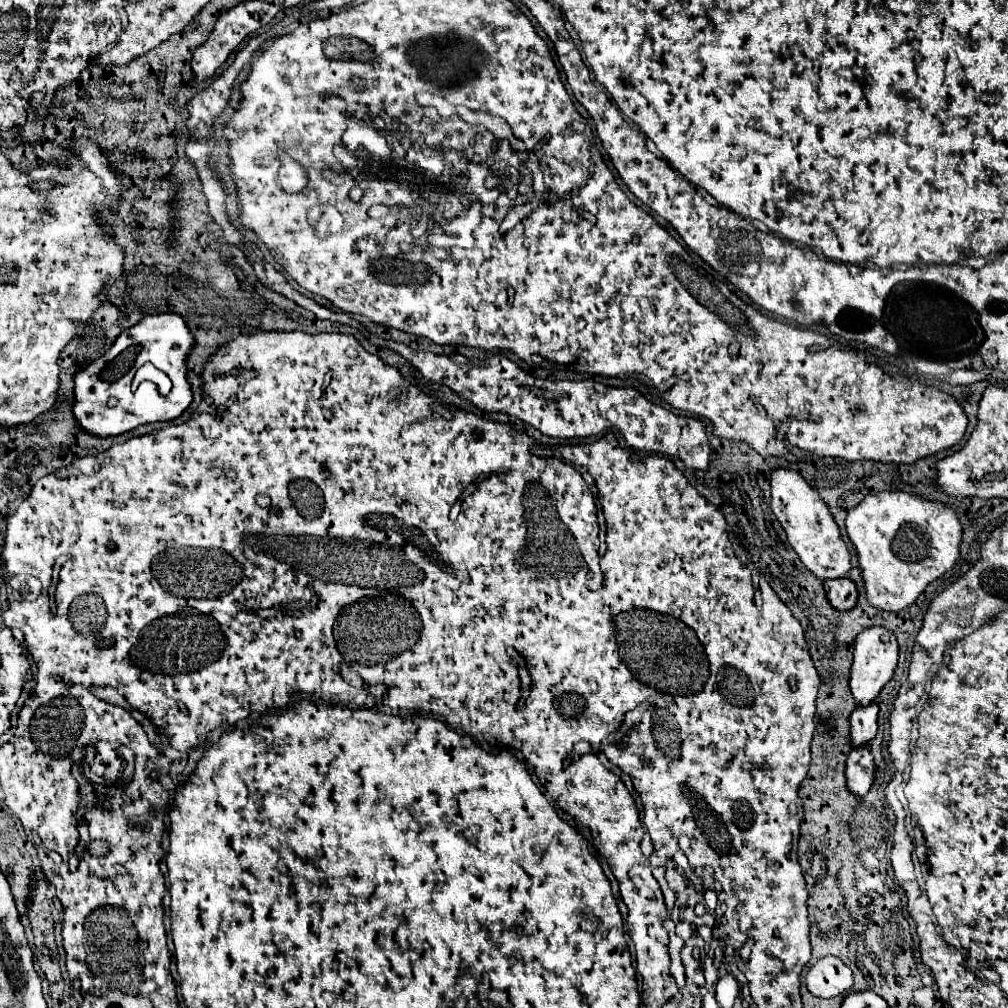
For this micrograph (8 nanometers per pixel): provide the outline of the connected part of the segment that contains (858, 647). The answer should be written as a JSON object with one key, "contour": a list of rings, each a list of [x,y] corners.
{"contour":[[[870,626],[870,628],[862,630],[856,638],[856,644],[854,644],[854,664],[852,664],[852,676],[850,676],[850,690],[856,698],[856,704],[866,706],[872,700],[876,700],[880,690],[894,676],[896,664],[898,664],[898,640],[896,640],[896,636],[882,626]]]}

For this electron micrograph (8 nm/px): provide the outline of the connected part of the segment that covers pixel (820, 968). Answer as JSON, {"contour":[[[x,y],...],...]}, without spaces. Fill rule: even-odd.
{"contour":[[[836,956],[820,958],[806,974],[808,990],[818,998],[834,998],[846,994],[854,984],[852,970]]]}

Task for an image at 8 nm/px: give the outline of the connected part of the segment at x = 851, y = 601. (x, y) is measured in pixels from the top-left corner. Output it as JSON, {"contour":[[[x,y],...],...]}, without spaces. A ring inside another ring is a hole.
{"contour":[[[850,578],[826,580],[824,588],[826,588],[826,596],[828,596],[830,604],[836,610],[850,610],[858,602],[858,588],[856,588],[854,580],[850,580]]]}

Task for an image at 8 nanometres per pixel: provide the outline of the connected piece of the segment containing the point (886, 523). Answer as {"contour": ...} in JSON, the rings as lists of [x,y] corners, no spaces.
{"contour":[[[874,492],[846,518],[846,532],[858,550],[866,594],[872,606],[898,612],[960,558],[964,526],[952,506],[910,492]]]}

